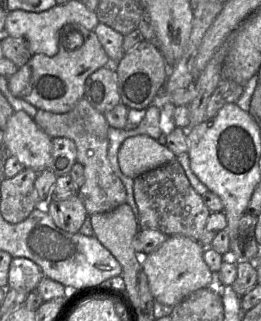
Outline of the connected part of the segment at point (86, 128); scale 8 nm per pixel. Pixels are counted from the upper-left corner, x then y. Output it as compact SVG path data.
M84 96L72 110L66 113L53 113L38 109L34 120L49 137L65 137L75 143L77 162L83 166L85 175L84 184L78 189L77 195L84 204L89 217L110 212L126 203L126 189L113 171L108 158L110 125L104 113L95 109Z

